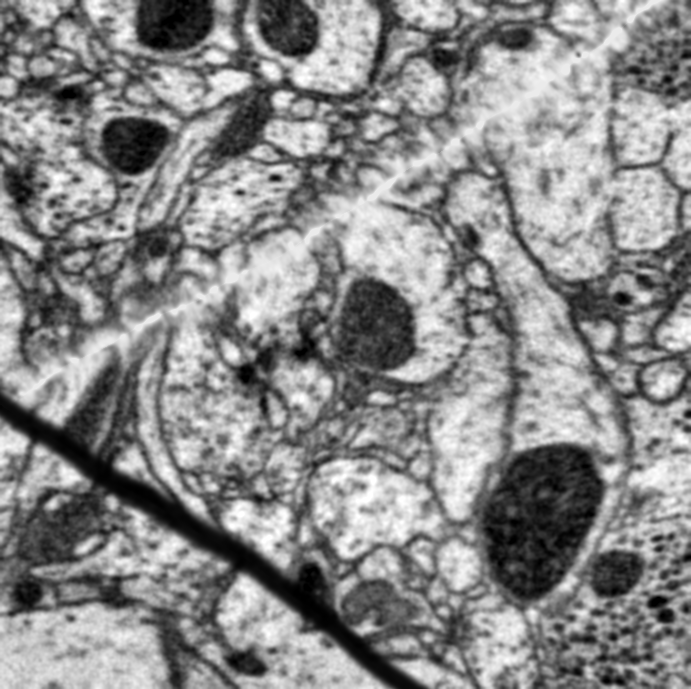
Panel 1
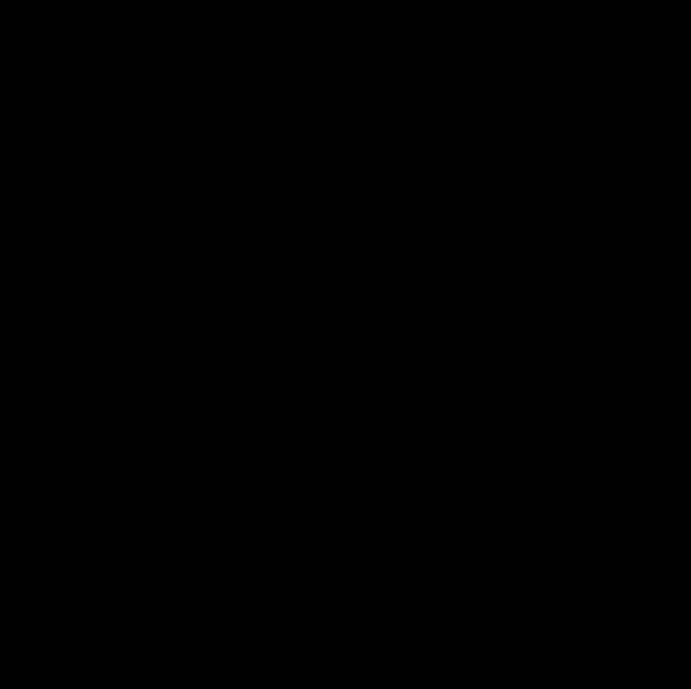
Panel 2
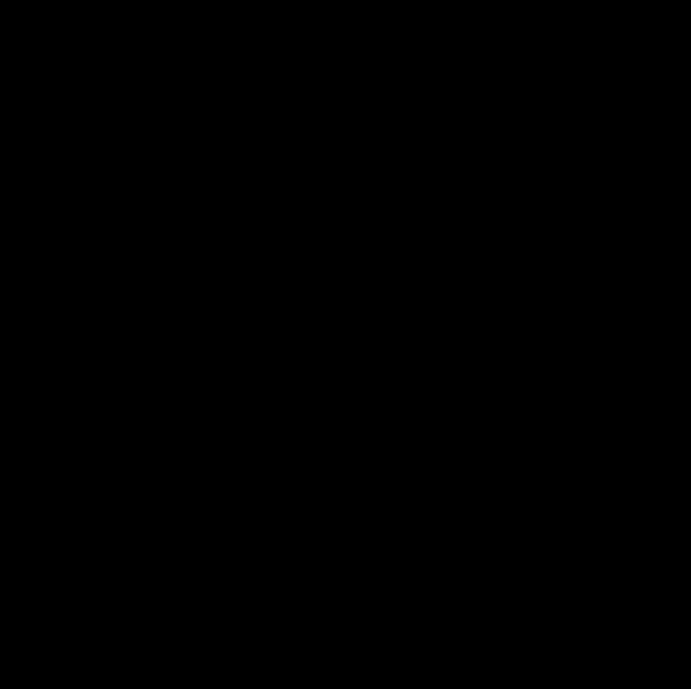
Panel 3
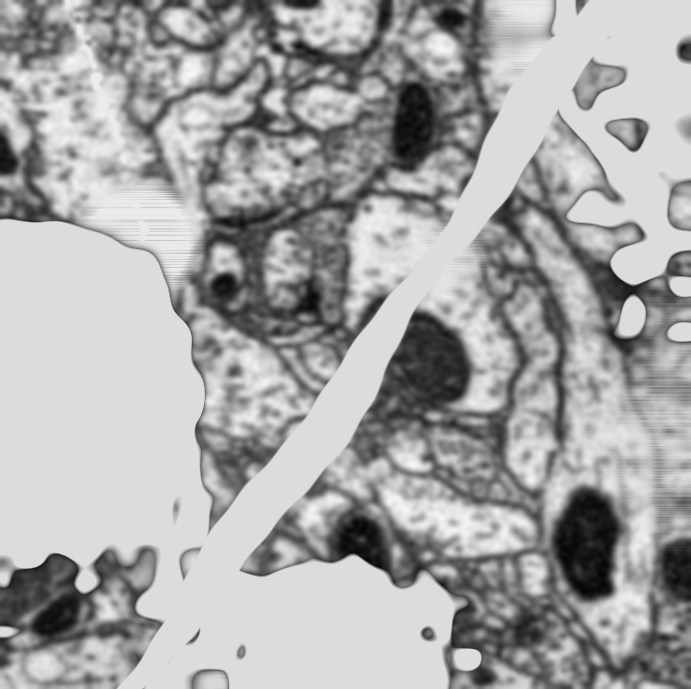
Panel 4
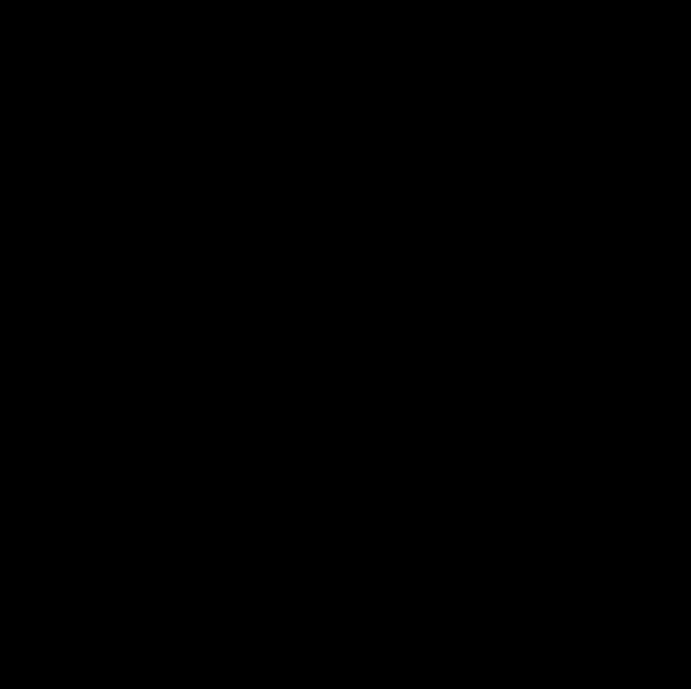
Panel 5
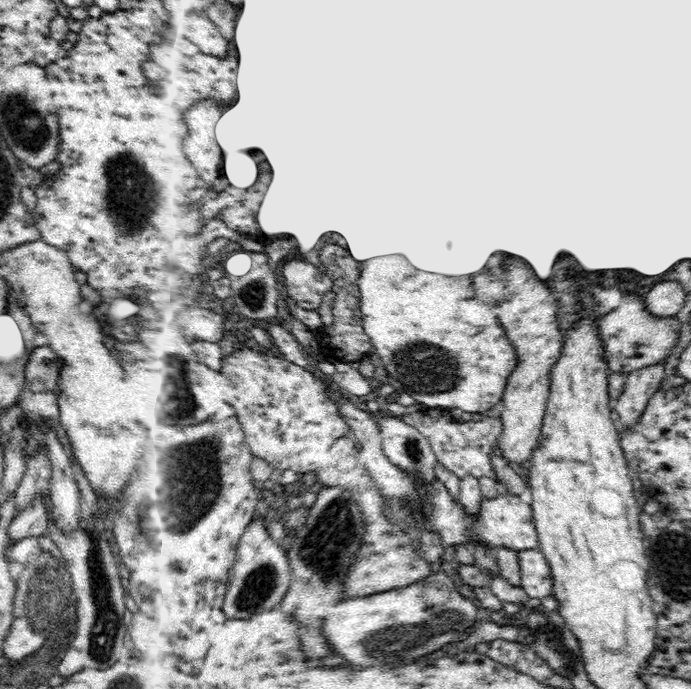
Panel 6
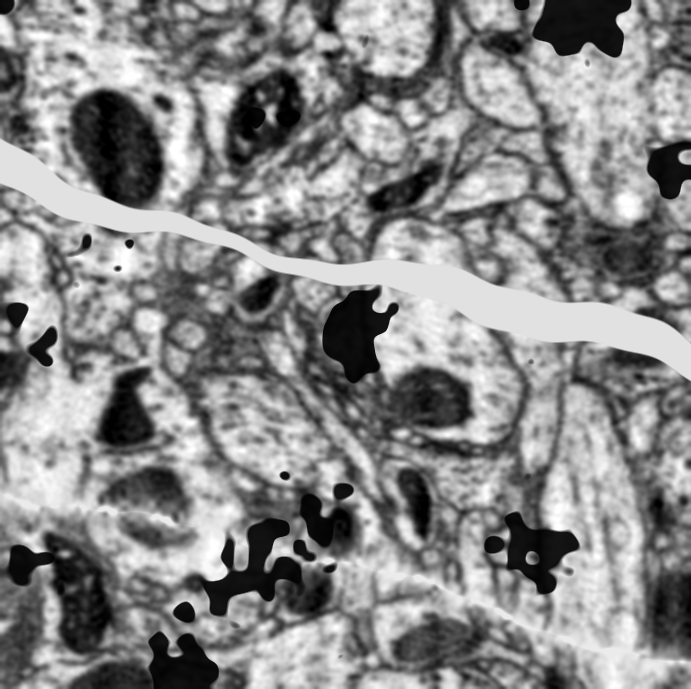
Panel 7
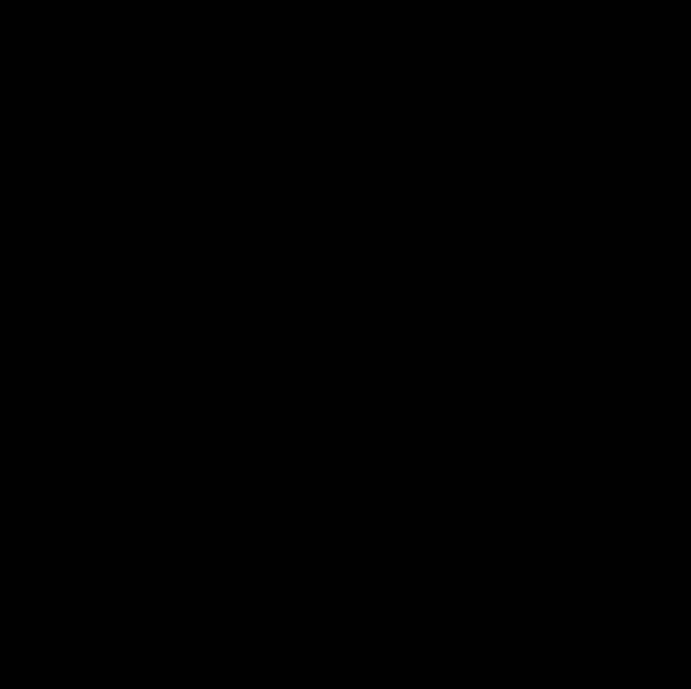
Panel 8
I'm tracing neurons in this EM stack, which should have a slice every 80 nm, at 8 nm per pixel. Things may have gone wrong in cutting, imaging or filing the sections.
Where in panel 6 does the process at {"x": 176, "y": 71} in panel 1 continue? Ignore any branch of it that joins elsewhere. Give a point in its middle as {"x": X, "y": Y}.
{"x": 199, "y": 29}

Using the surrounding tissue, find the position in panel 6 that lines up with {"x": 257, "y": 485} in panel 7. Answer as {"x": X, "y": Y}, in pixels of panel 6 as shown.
{"x": 274, "y": 475}

